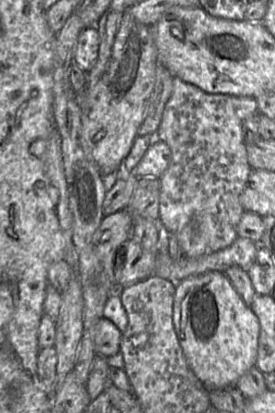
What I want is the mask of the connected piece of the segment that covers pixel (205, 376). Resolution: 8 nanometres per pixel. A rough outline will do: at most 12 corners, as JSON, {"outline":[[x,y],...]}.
{"outline":[[225,273],[176,284],[173,324],[209,390],[255,366],[259,320]]}

